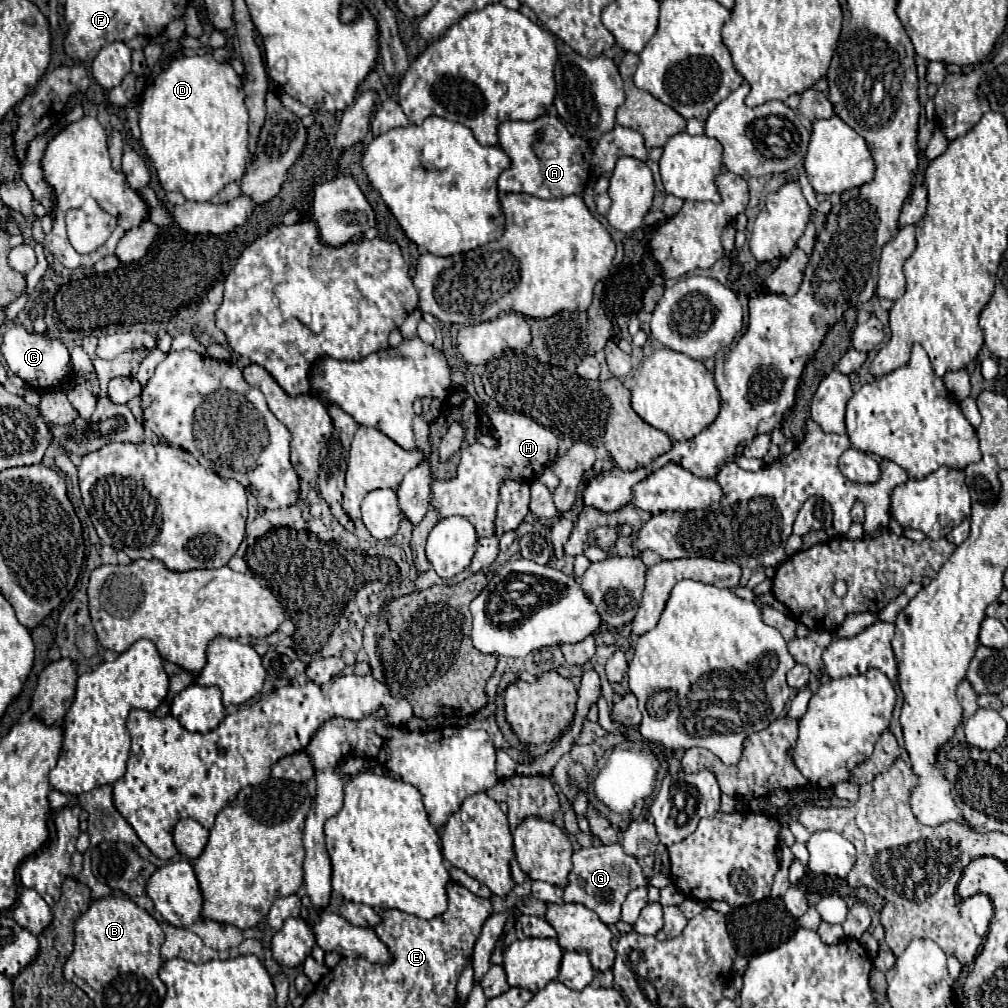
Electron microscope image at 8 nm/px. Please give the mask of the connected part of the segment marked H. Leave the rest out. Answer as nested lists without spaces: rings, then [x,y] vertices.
[[[493,411],[489,413],[489,419],[493,423],[493,437],[497,445],[493,449],[487,449],[483,445],[471,445],[463,451],[461,463],[457,467],[457,475],[449,481],[433,481],[433,507],[439,513],[439,519],[451,517],[451,515],[461,515],[469,519],[477,531],[477,537],[491,537],[495,533],[495,511],[497,511],[497,499],[499,499],[499,487],[511,479],[511,481],[535,481],[545,467],[549,467],[557,459],[557,449],[559,449],[559,439],[555,433],[539,425],[537,421],[521,415],[521,413],[507,413],[507,411]]]

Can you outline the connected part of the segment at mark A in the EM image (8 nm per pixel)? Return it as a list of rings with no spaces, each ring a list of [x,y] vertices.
[[[557,115],[535,121],[505,121],[497,129],[499,147],[511,157],[511,167],[499,175],[501,193],[527,193],[539,199],[581,195],[589,179],[591,147],[581,137],[569,135]]]

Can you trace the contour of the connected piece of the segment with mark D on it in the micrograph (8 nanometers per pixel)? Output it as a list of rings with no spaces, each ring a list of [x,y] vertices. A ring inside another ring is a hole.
[[[211,53],[175,59],[145,87],[137,101],[137,121],[141,129],[141,145],[157,169],[165,191],[179,191],[189,201],[211,201],[227,183],[243,177],[249,153],[249,111],[245,107],[243,81],[229,63],[217,61]]]

